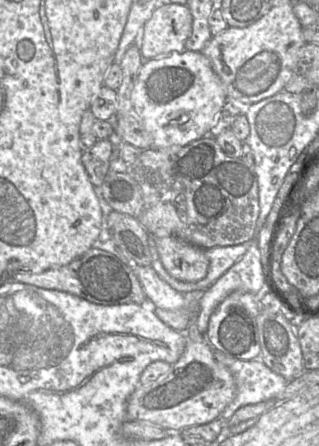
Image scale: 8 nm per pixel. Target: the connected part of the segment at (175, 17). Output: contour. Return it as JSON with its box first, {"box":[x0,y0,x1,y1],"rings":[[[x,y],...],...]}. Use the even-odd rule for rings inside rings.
{"box":[138,3,192,61],"rings":[[[160,3],[143,26],[138,42],[144,61],[185,50],[192,23],[192,13],[186,4]]]}

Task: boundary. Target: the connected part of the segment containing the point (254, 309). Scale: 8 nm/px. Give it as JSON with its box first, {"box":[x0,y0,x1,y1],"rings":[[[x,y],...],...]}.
{"box":[205,291,260,360],"rings":[[[245,291],[229,294],[209,318],[205,338],[214,351],[241,360],[255,360],[260,355],[256,316],[260,311],[259,295]]]}

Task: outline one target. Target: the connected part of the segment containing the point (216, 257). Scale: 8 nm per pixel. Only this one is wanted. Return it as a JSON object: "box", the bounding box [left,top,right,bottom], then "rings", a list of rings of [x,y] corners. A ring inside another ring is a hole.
{"box":[148,235,250,293],"rings":[[[148,235],[148,247],[151,254],[151,267],[162,280],[180,293],[193,290],[206,290],[226,271],[228,271],[250,247],[250,241],[233,246],[221,246],[205,249],[209,260],[209,268],[205,278],[196,282],[184,282],[175,279],[163,267],[156,246],[156,238]]]}

